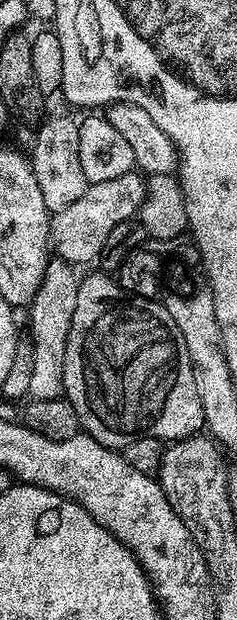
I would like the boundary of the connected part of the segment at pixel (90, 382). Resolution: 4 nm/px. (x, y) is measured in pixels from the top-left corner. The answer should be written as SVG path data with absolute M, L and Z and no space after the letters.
M110 274L83 275L77 289L77 305L73 308L73 325L69 329L69 341L65 345L65 373L63 374L63 395L73 405L79 418L79 426L86 434L95 438L98 443L112 449L122 449L141 437L153 437L160 441L178 441L189 439L204 430L203 407L198 395L197 381L194 380L195 369L191 363L189 349L186 348L185 338L177 327L176 322L166 311L164 304L158 298L146 299L130 291Z

